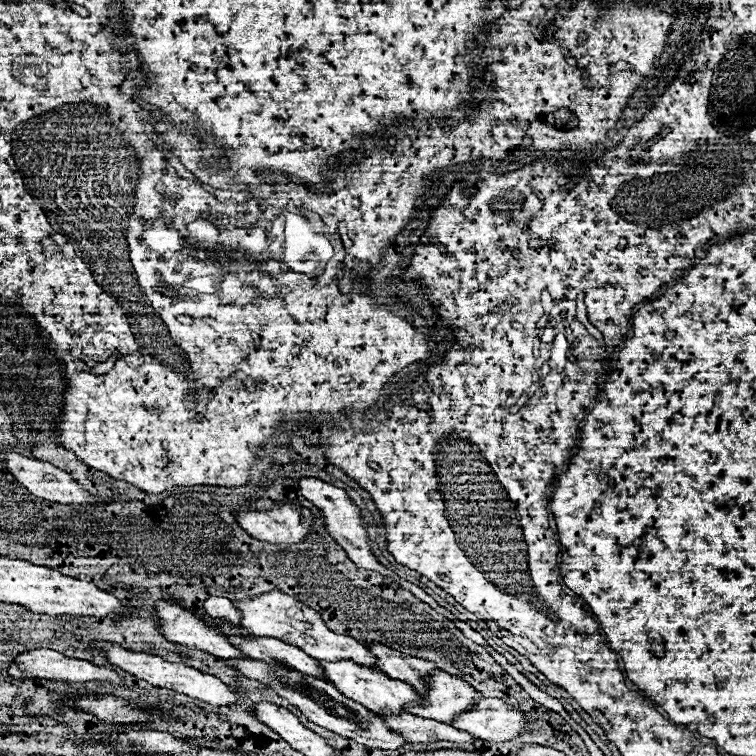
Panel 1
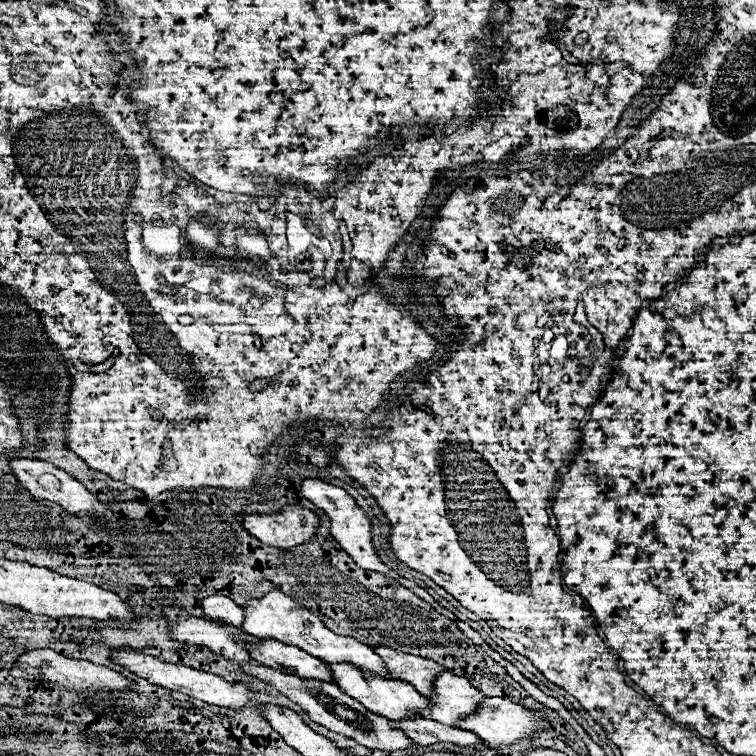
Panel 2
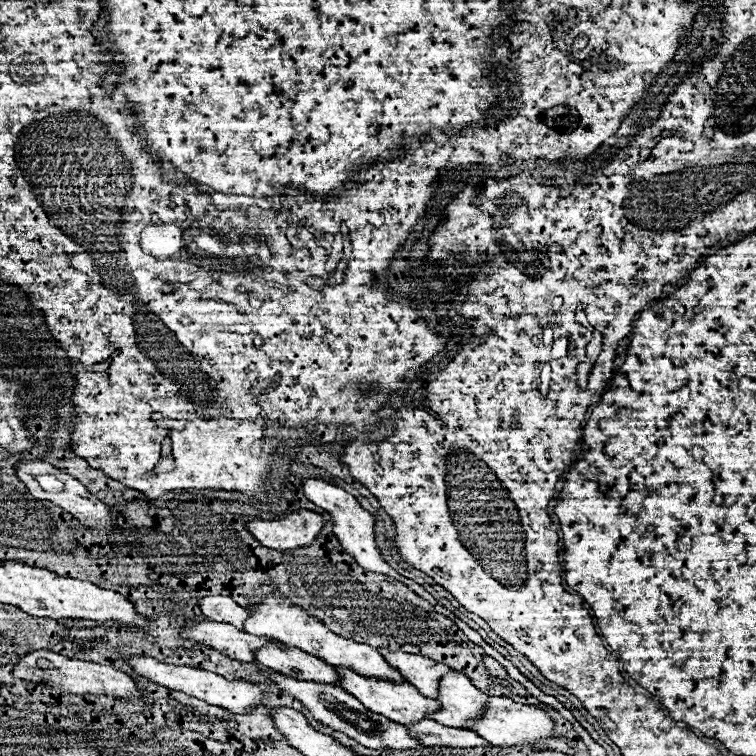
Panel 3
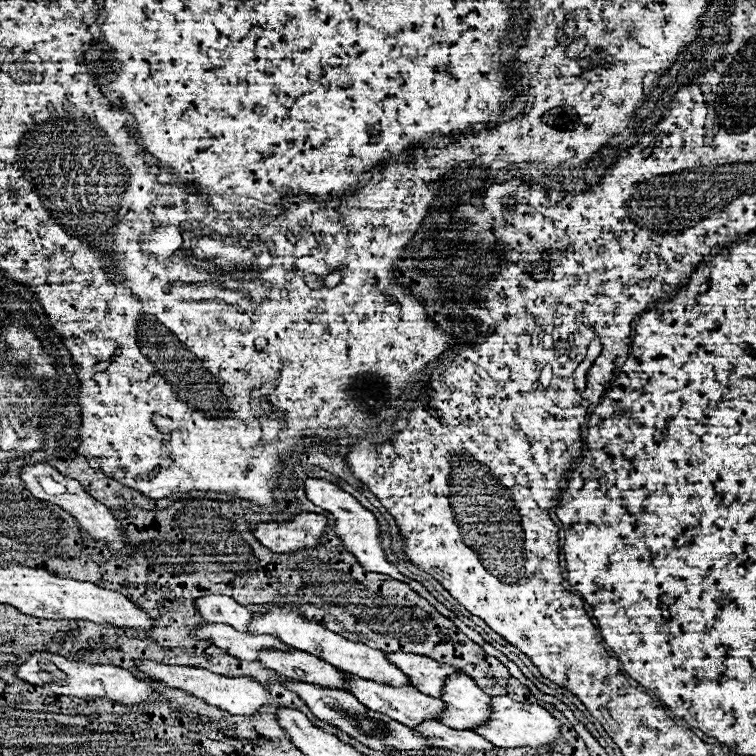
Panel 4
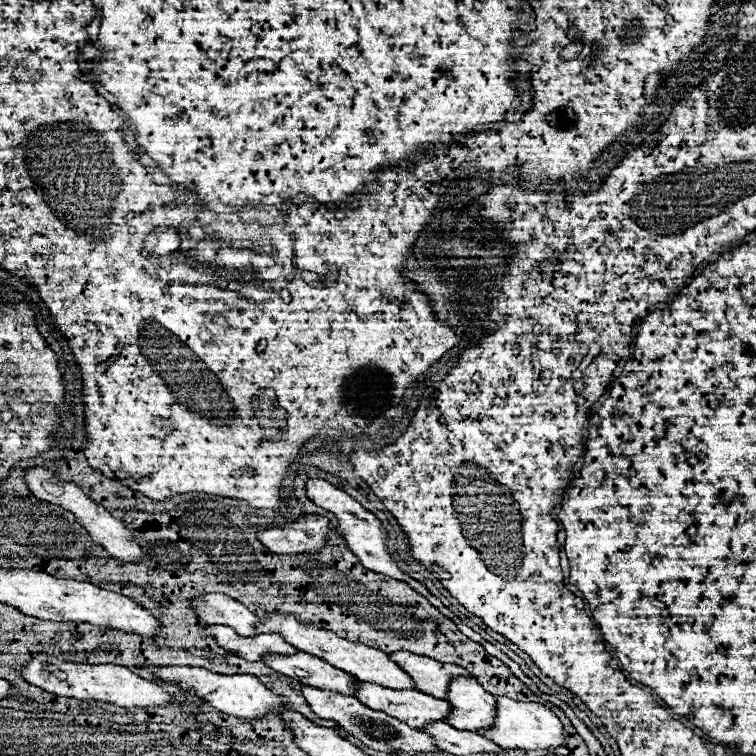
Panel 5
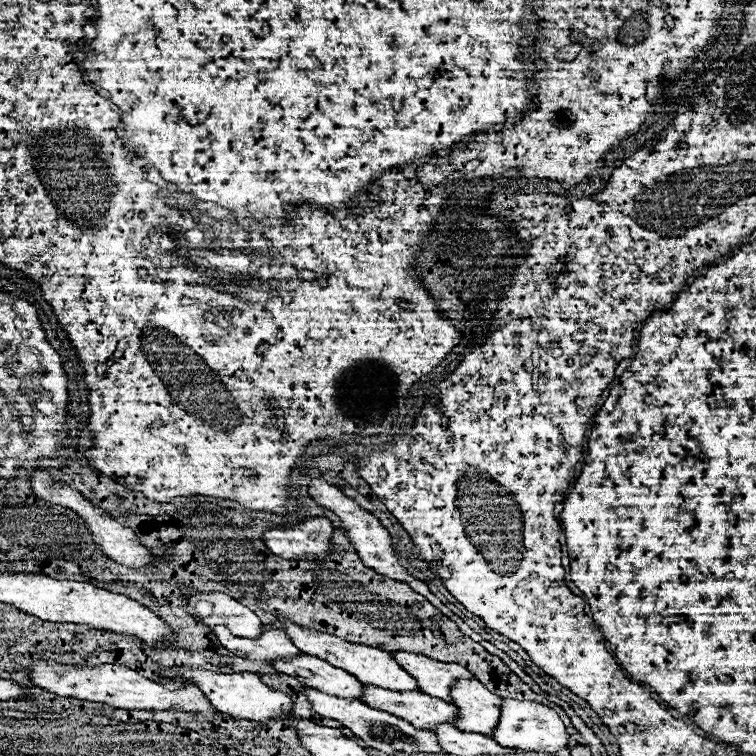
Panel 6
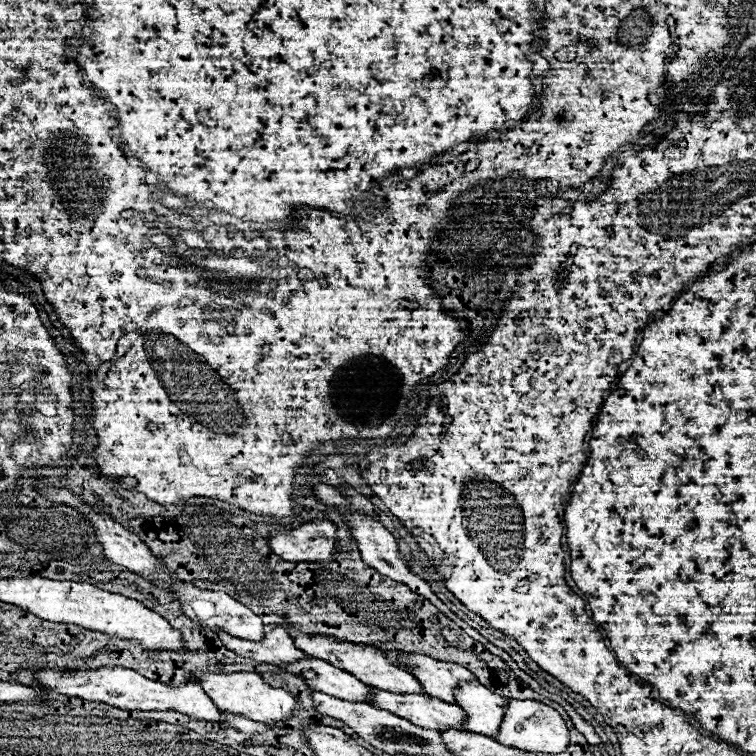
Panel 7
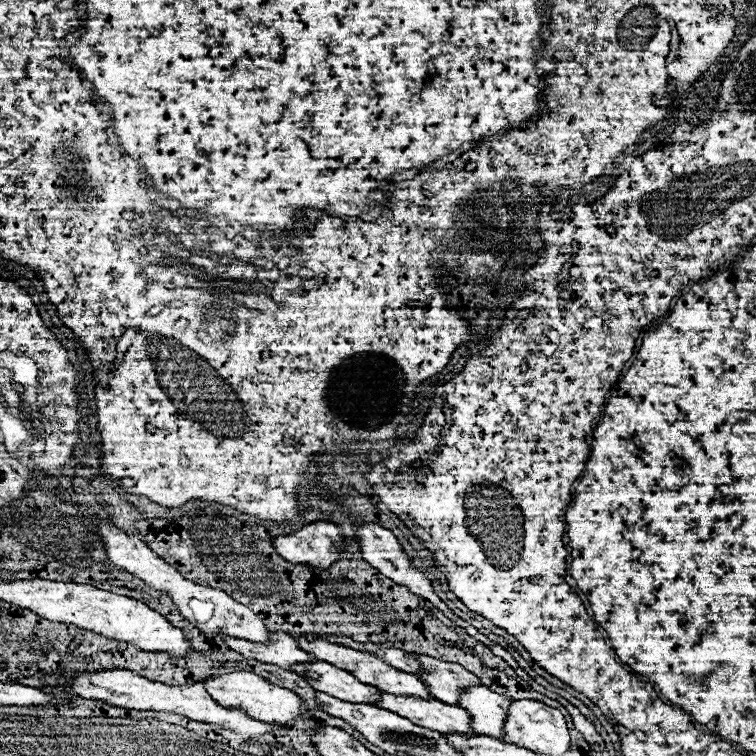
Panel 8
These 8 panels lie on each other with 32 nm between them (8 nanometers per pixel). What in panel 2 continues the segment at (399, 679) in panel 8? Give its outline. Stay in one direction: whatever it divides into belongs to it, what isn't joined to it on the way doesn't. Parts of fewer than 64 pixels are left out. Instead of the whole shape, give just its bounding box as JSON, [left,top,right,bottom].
[242,592,394,678]

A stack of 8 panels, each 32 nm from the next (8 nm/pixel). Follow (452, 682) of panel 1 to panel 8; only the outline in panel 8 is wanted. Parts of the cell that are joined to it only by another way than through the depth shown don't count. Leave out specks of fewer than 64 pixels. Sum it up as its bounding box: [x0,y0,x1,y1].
[460,686,512,738]

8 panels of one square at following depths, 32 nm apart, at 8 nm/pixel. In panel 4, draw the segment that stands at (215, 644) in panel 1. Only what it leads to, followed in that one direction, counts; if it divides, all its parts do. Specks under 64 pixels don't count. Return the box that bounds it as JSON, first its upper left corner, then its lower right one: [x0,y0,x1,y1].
[196,624,294,662]

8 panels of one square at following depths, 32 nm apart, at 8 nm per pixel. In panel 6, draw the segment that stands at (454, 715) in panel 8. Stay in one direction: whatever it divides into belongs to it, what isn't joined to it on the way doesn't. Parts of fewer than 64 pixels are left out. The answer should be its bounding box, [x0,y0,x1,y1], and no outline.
[362,684,458,730]

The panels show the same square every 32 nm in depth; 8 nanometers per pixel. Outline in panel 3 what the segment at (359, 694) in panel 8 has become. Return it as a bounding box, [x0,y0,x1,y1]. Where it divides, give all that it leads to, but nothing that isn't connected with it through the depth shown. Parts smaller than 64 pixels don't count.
[256,646,340,686]

